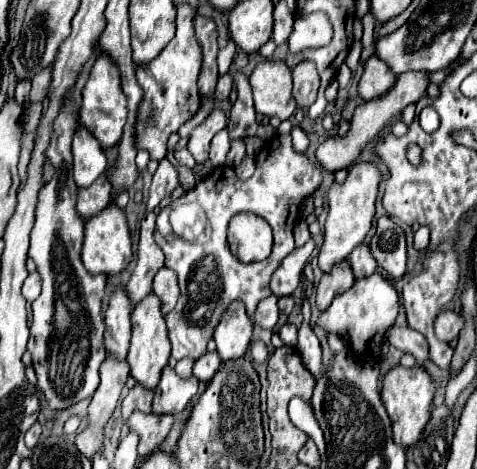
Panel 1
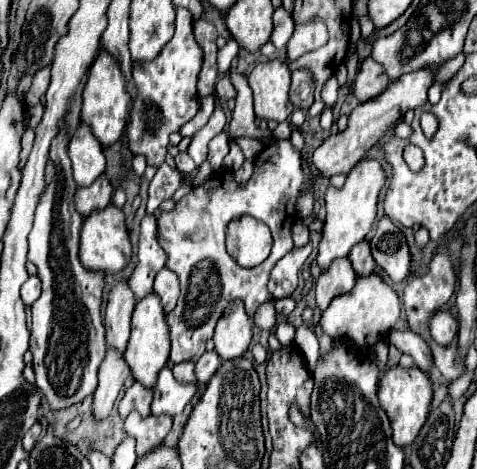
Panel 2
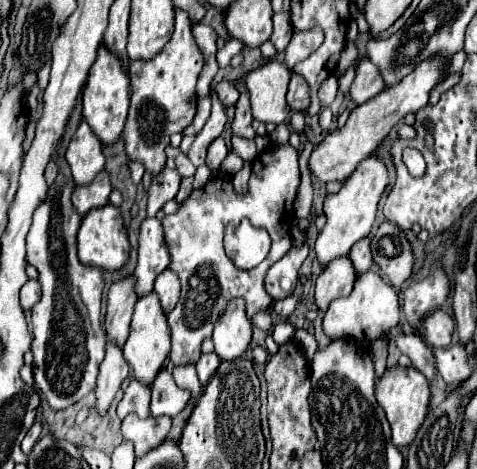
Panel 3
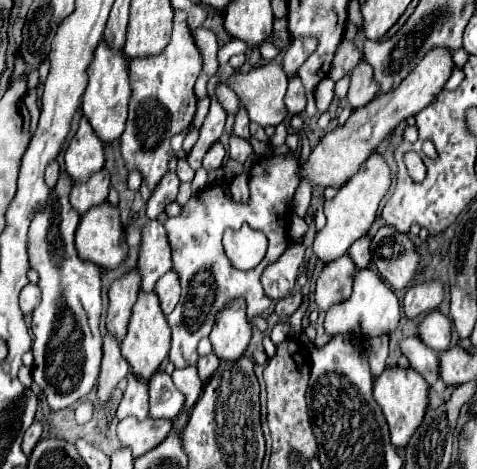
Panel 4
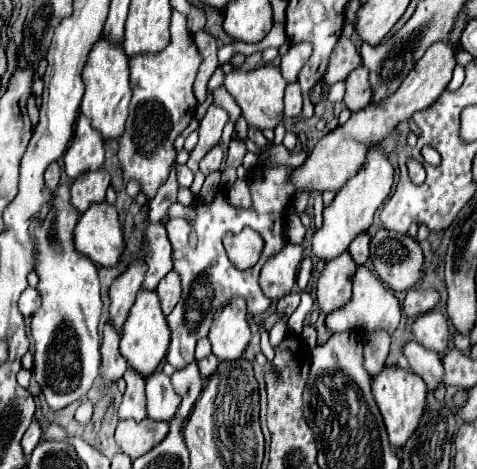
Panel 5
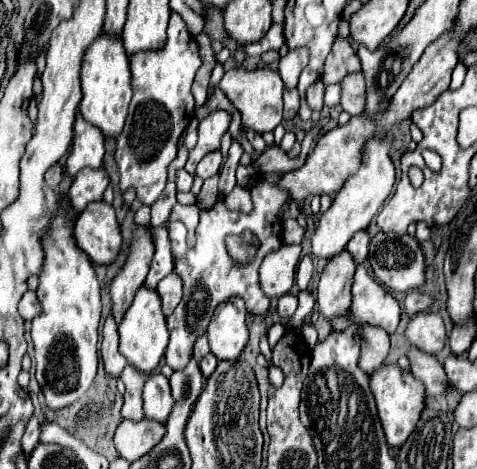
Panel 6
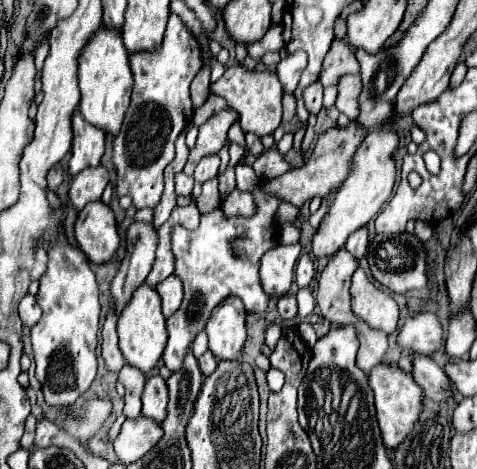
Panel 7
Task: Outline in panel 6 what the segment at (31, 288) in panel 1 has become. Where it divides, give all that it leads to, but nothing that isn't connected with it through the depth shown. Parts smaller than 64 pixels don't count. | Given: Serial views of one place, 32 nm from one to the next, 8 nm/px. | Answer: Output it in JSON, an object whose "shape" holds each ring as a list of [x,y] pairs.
{"shape":[[[26,292],[18,304],[18,310],[20,310],[20,316],[24,322],[32,322],[38,314],[40,314],[40,304],[38,304],[38,298],[34,292]]]}

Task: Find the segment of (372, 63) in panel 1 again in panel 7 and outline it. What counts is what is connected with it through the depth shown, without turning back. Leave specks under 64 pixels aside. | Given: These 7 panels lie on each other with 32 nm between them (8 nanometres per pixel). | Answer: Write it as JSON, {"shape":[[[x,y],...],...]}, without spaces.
{"shape":[[[344,76],[344,78],[340,78],[334,108],[340,114],[346,114],[352,120],[352,116],[358,114],[358,94],[360,94],[360,76]]]}

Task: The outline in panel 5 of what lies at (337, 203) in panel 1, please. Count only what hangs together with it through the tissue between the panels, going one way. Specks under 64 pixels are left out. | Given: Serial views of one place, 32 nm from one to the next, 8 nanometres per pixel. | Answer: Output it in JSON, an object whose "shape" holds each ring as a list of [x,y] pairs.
{"shape":[[[372,144],[372,148],[368,148],[368,156],[366,156],[360,172],[356,176],[352,176],[334,196],[332,204],[328,208],[324,208],[322,228],[318,228],[312,238],[312,254],[322,260],[332,260],[332,258],[340,256],[342,252],[346,252],[346,248],[354,240],[354,236],[358,236],[360,232],[366,232],[370,228],[374,214],[380,208],[380,204],[386,200],[386,196],[390,194],[392,184],[394,184],[394,168],[392,168],[384,148],[380,144]]]}

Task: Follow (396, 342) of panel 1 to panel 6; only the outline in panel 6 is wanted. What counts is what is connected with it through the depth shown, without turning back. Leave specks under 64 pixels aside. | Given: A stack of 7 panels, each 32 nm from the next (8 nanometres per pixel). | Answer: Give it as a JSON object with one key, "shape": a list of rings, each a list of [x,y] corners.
{"shape":[[[408,348],[408,358],[410,358],[412,374],[426,388],[426,396],[432,396],[432,398],[446,396],[450,384],[448,380],[444,380],[444,368],[440,366],[440,362],[432,354],[420,352],[416,348]]]}

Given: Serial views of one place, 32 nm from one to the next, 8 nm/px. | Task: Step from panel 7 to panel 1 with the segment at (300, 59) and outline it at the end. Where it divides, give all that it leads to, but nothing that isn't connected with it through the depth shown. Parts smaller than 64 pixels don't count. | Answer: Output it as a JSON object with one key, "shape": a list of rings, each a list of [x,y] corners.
{"shape":[[[322,12],[310,14],[306,18],[296,18],[294,20],[294,30],[288,40],[290,54],[298,54],[308,48],[324,46],[332,38],[332,28],[328,18]]]}

